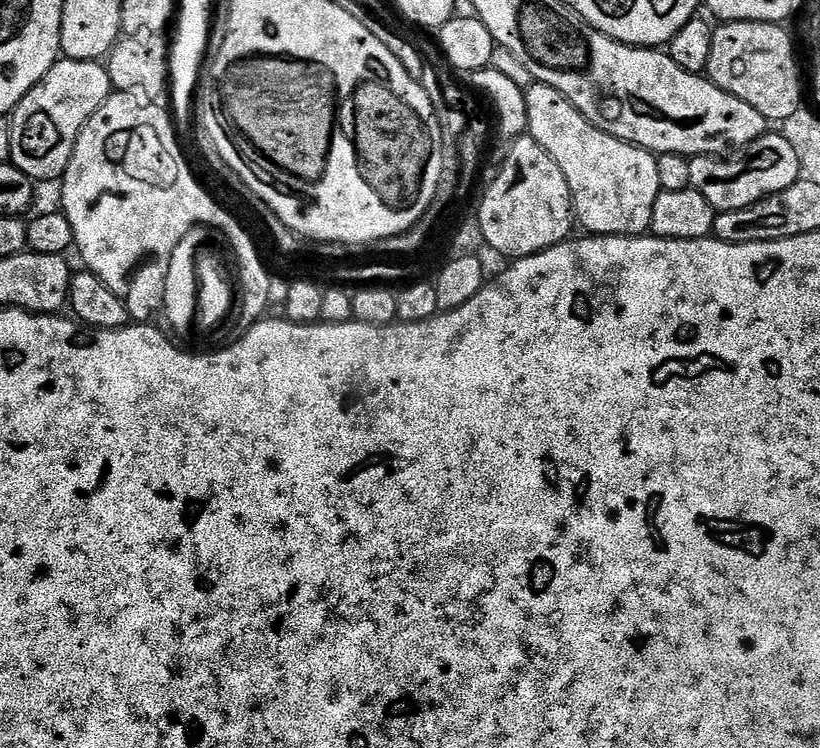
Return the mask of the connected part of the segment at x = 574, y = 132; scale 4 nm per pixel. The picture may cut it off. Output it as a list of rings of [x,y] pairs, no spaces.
[[[533,83],[526,92],[527,135],[534,137],[538,146],[558,162],[570,186],[575,219],[585,228],[585,233],[598,236],[643,236],[651,229],[654,202],[662,191],[658,182],[656,156],[636,144],[606,134],[590,123],[577,108],[558,90],[545,84]]]

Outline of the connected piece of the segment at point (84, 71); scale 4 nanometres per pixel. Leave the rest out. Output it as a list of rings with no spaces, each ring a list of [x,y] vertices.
[[[67,58],[57,60],[56,65],[31,88],[26,94],[26,98],[22,98],[22,102],[18,102],[18,106],[10,114],[10,162],[12,165],[18,170],[22,170],[22,174],[26,174],[34,182],[41,182],[40,180],[59,181],[63,177],[64,171],[68,169],[68,163],[74,154],[76,143],[86,122],[90,122],[90,118],[106,103],[113,91],[112,79],[103,63]]]

